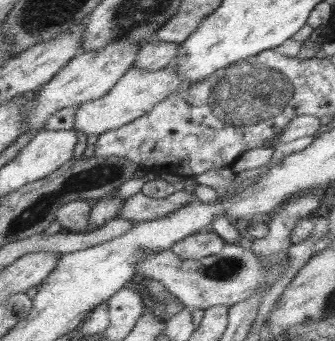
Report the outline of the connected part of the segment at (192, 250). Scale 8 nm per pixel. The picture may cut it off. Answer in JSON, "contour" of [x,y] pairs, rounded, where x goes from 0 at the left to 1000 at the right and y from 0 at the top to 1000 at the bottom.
{"contour":[[[621,672],[528,707],[510,733],[543,762],[594,762],[648,745],[672,716],[675,710],[639,674]]]}

